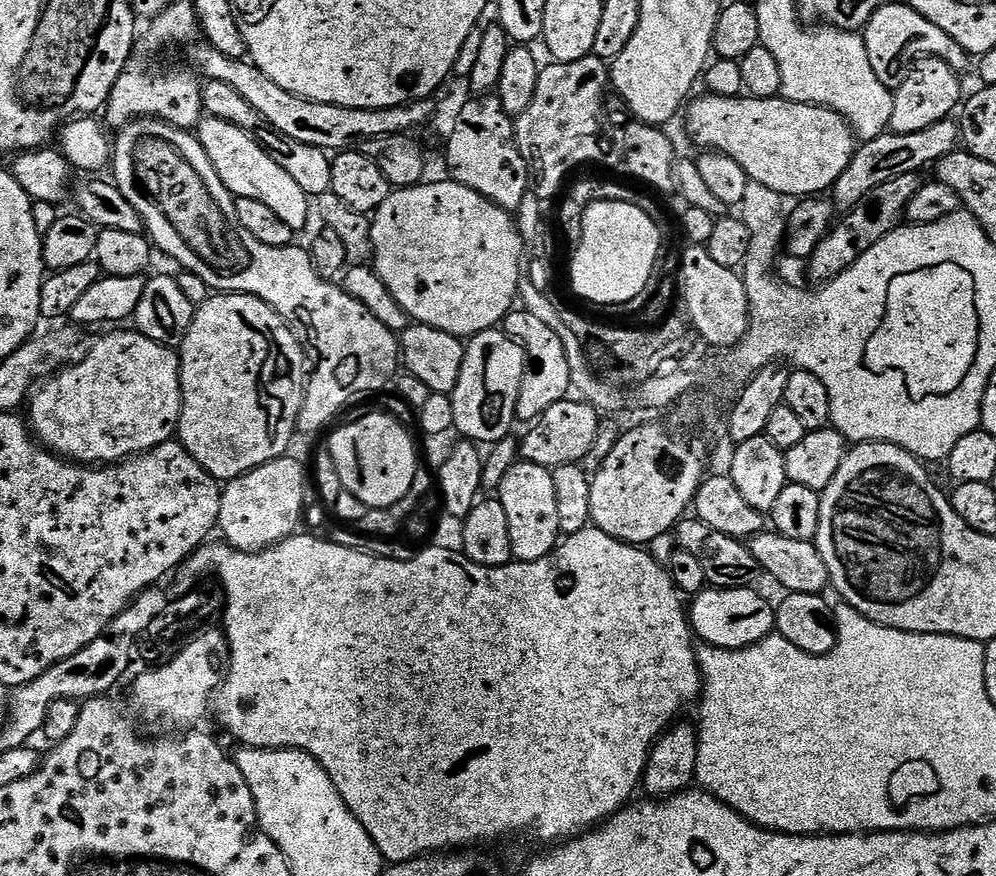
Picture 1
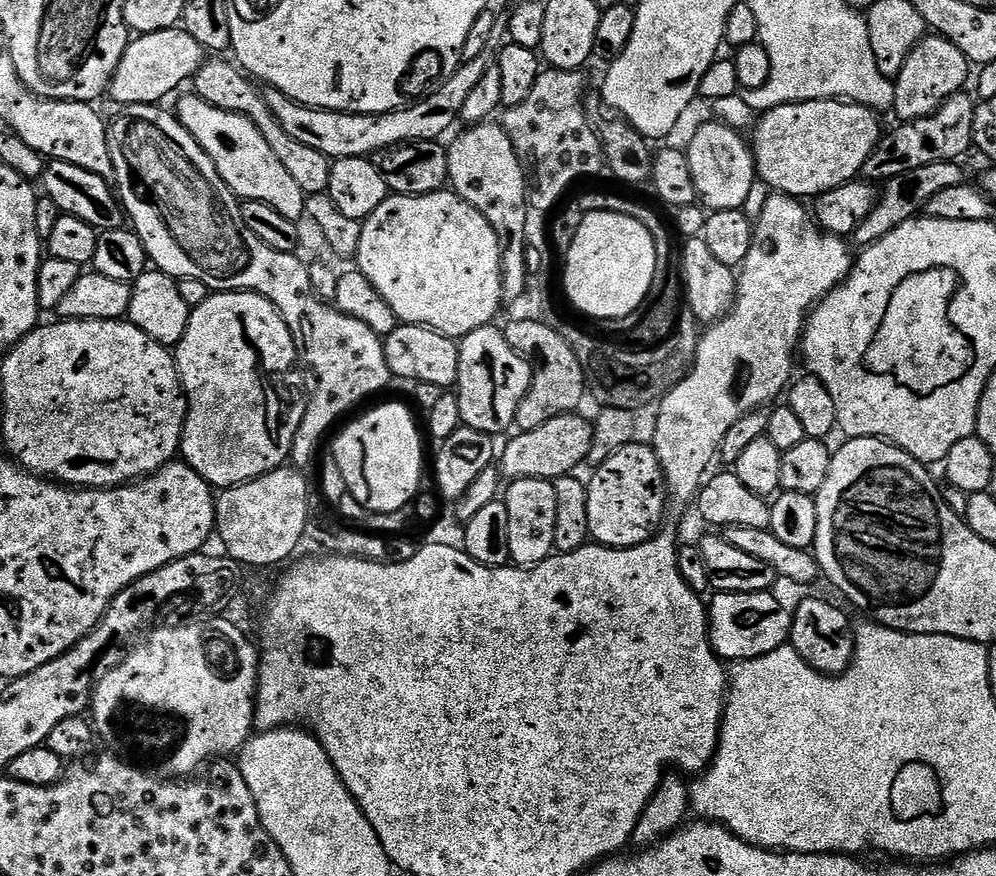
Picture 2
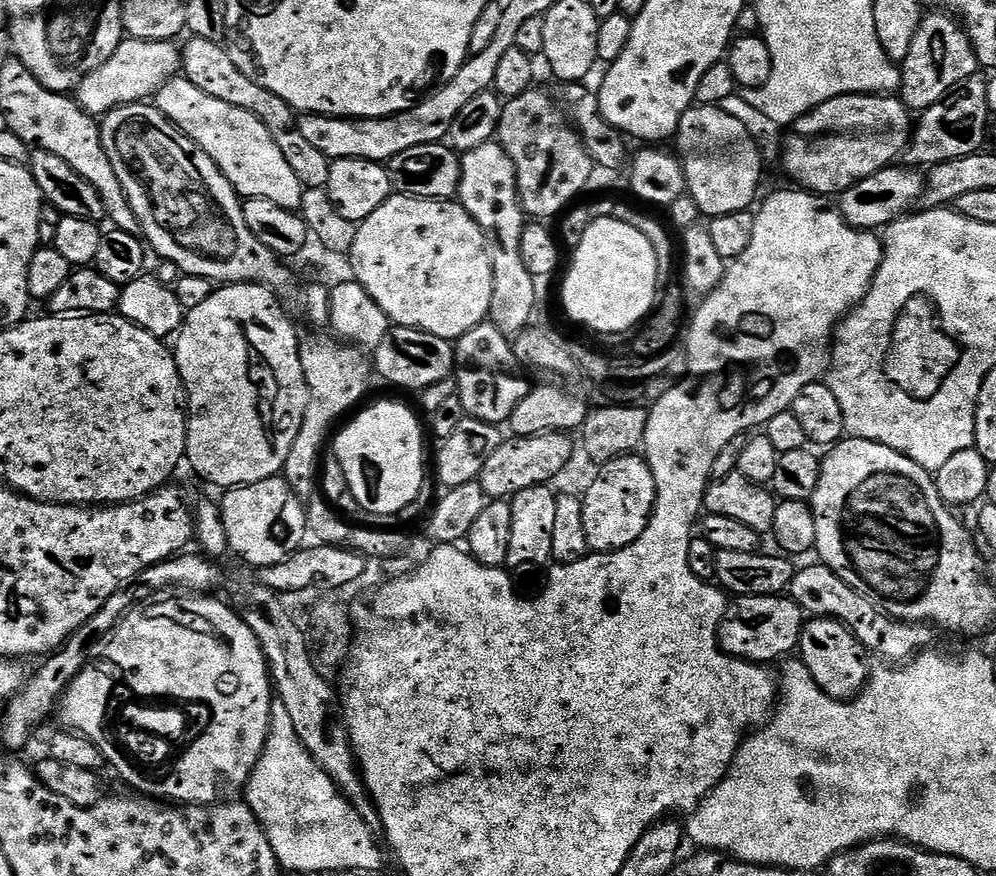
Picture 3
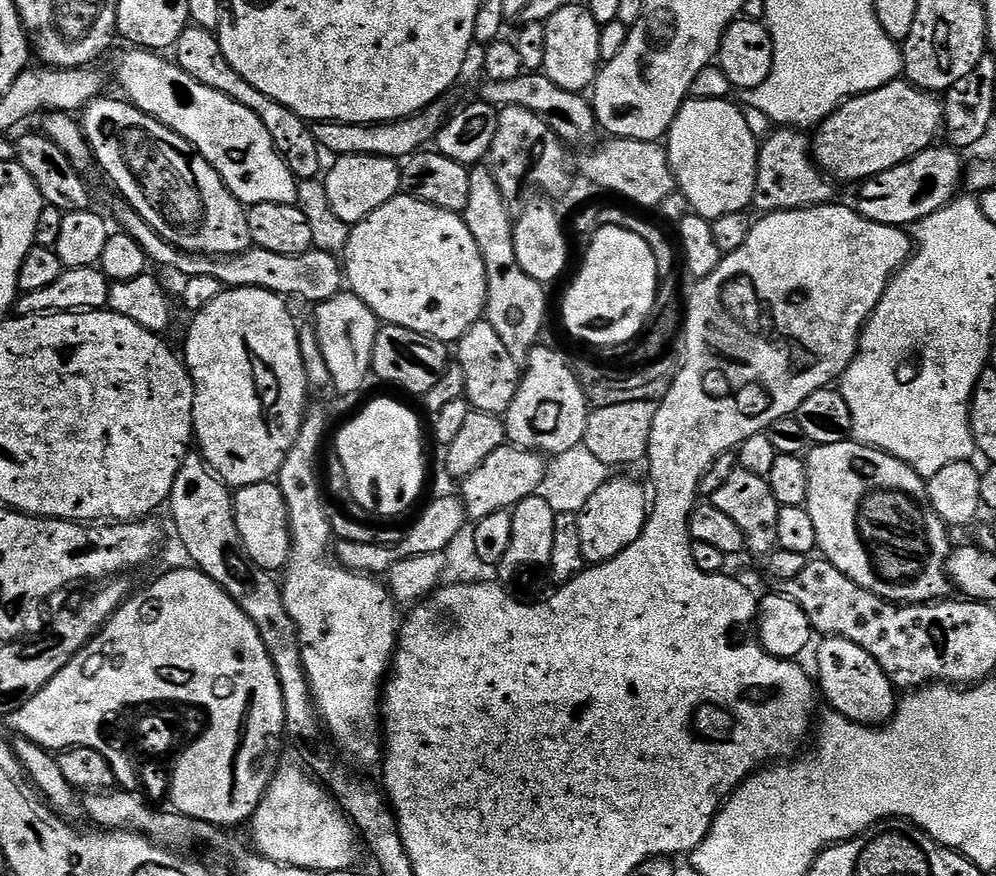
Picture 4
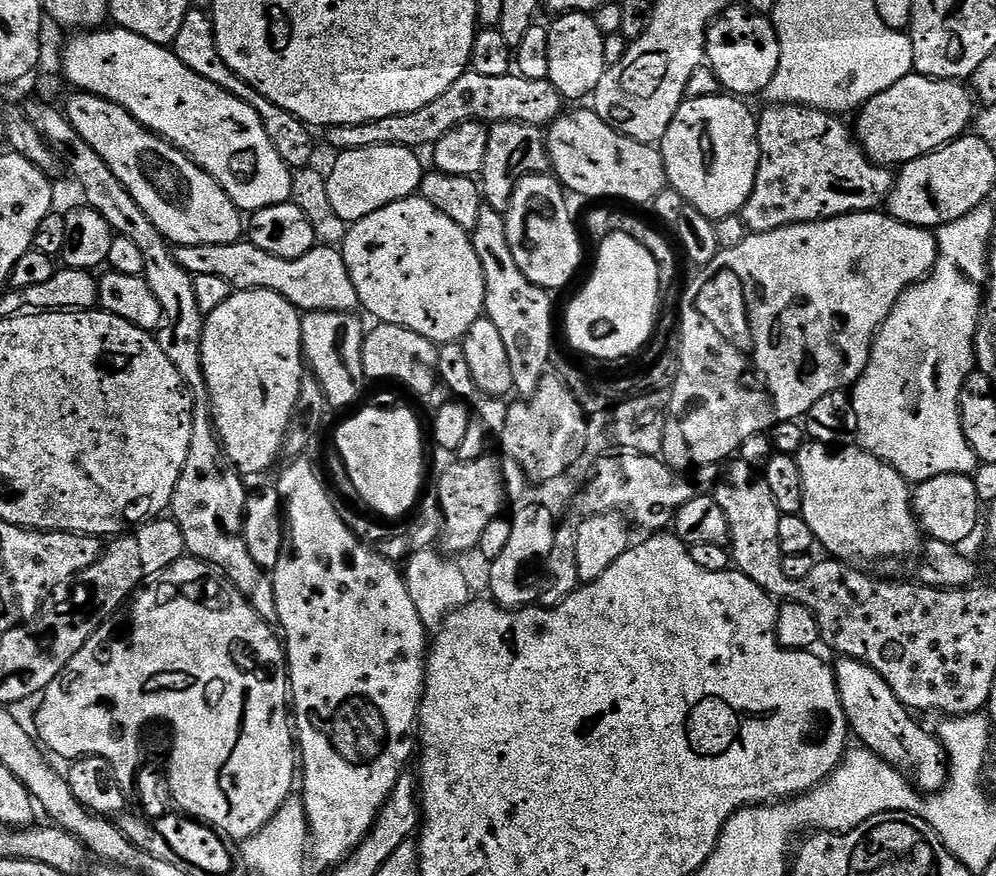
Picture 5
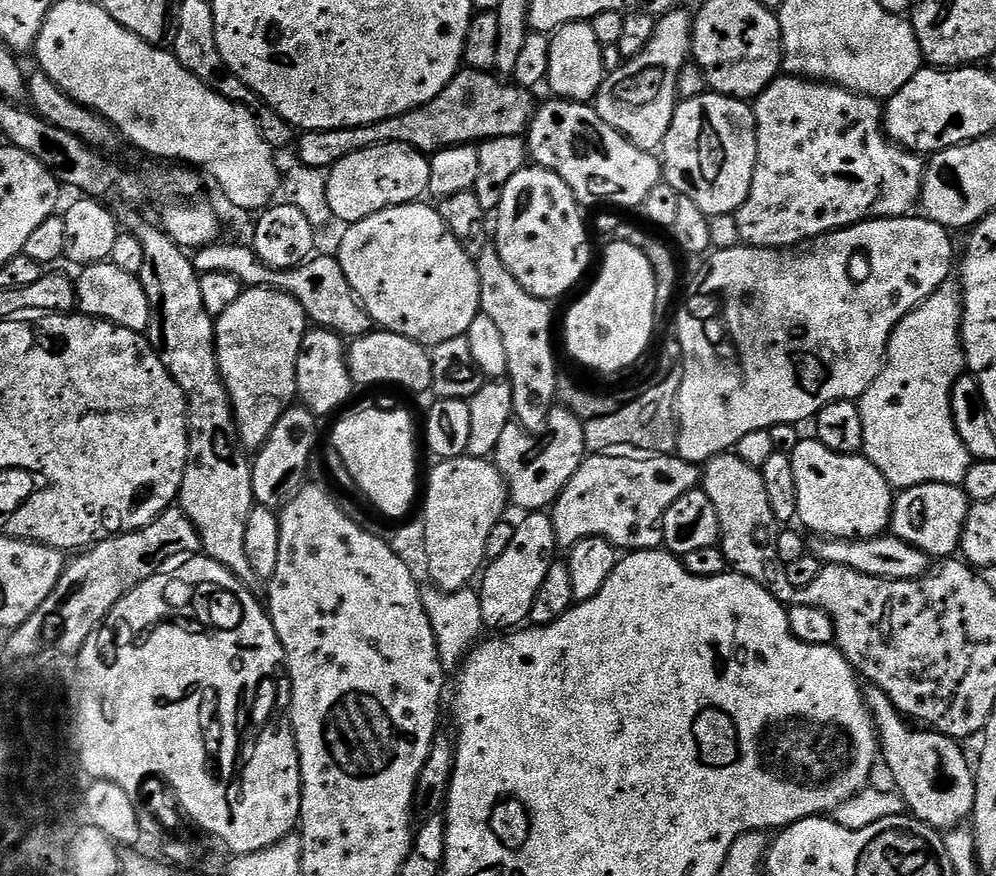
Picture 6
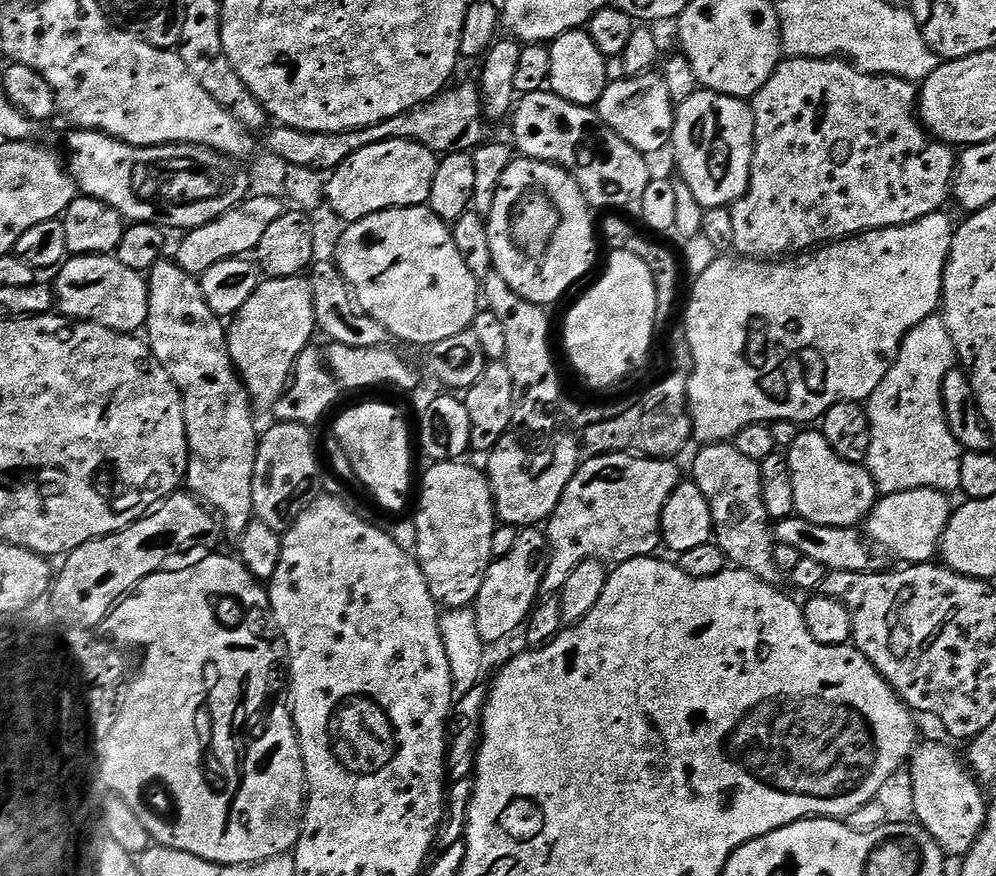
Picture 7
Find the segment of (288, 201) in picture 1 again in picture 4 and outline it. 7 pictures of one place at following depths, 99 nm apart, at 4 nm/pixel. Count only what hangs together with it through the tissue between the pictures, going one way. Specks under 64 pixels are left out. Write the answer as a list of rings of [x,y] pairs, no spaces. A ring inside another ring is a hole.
[[[135,46],[127,50],[116,64],[116,80],[128,103],[193,144],[241,204],[295,204],[296,175],[274,146],[270,130],[262,126],[258,114],[246,110],[234,98],[202,86],[171,59],[163,60],[163,55]]]

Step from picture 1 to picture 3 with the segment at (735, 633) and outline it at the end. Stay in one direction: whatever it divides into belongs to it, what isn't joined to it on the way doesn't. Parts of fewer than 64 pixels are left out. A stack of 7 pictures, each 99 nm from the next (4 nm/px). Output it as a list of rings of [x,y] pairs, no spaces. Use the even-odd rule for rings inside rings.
[[[787,595],[779,596],[742,596],[731,605],[730,611],[720,623],[718,637],[720,648],[727,656],[736,656],[739,660],[750,660],[754,664],[771,665],[771,660],[783,661],[791,657],[800,647],[800,635],[804,629],[806,613]]]

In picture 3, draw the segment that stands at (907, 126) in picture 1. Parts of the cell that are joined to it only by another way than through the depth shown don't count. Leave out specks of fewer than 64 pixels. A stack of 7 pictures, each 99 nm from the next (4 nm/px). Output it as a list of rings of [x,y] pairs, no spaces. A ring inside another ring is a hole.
[[[932,10],[921,19],[914,42],[910,42],[910,50],[900,64],[898,95],[904,105],[919,114],[944,99],[952,89],[977,72],[976,55],[963,23],[947,11]]]

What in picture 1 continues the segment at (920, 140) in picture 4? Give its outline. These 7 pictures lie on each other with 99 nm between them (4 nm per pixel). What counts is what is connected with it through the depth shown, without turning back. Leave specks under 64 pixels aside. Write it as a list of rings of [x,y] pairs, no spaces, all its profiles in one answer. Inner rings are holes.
[[[704,94],[701,100],[695,100],[686,108],[689,138],[700,150],[721,152],[734,158],[734,162],[742,166],[749,181],[768,186],[783,198],[812,198],[827,193],[836,185],[838,178],[842,178],[842,170],[850,166],[850,158],[858,147],[858,137],[848,123],[834,110],[817,104],[799,104],[780,96],[759,100],[747,94],[734,98]]]

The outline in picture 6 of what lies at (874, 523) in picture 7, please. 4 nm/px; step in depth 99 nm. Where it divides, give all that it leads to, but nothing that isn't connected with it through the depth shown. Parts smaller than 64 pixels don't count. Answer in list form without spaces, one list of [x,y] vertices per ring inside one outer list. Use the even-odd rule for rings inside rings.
[[[919,484],[903,489],[892,506],[891,535],[920,548],[930,558],[952,558],[960,552],[970,501],[958,484]]]

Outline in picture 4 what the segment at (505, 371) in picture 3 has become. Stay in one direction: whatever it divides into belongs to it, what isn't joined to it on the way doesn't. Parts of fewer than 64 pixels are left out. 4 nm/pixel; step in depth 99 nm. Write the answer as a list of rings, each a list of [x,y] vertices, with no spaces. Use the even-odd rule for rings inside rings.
[[[486,322],[475,324],[467,334],[458,342],[460,360],[458,367],[464,375],[464,390],[466,399],[475,411],[494,412],[503,414],[507,412],[510,402],[514,402],[514,394],[520,385],[522,375],[521,365],[514,358],[510,358],[502,338]]]

